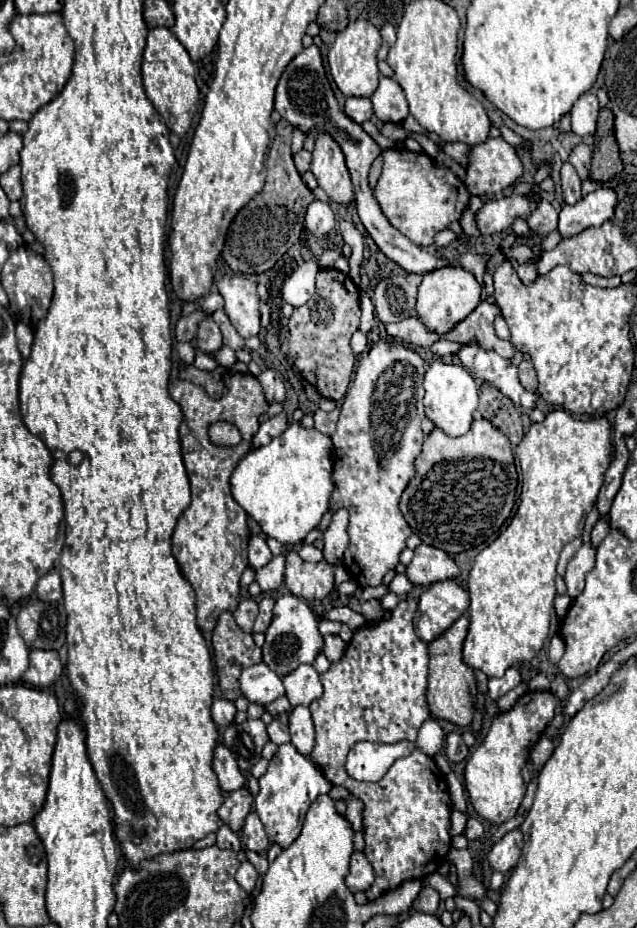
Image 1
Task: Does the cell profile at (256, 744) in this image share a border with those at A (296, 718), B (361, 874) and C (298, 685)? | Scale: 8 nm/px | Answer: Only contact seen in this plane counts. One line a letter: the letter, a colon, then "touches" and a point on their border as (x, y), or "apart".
A: apart
B: apart
C: apart

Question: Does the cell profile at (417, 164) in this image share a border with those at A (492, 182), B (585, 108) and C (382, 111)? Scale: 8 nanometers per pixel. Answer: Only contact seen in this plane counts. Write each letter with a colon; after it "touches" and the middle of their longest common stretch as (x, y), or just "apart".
A: touches (466, 188)
B: apart
C: apart

